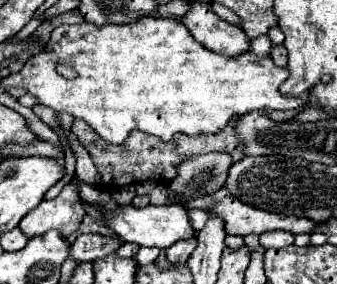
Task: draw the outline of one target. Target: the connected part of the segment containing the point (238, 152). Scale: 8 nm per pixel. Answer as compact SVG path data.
M234 115L231 122L217 134L199 134L199 136L183 136L183 134L175 134L169 142L161 142L159 138L153 138L145 132L139 132L135 130L133 134L129 134L129 148L119 144L111 144L111 142L105 142L99 138L99 134L95 134L91 130L91 126L87 122L81 122L81 120L73 120L71 124L71 132L77 134L77 138L81 140L81 144L87 148L87 152L91 154L93 162L98 171L101 173L102 185L109 186L109 182L113 182L115 186L129 186L129 184L137 184L137 182L147 182L147 180L161 180L161 182L167 182L175 176L175 168L189 156L193 154L205 154L205 152L213 152L213 150L223 150L223 152L229 152L233 156L233 160L241 160L245 154L243 154L243 144L239 142L239 136L235 134L235 126L237 126L237 120L241 116Z

